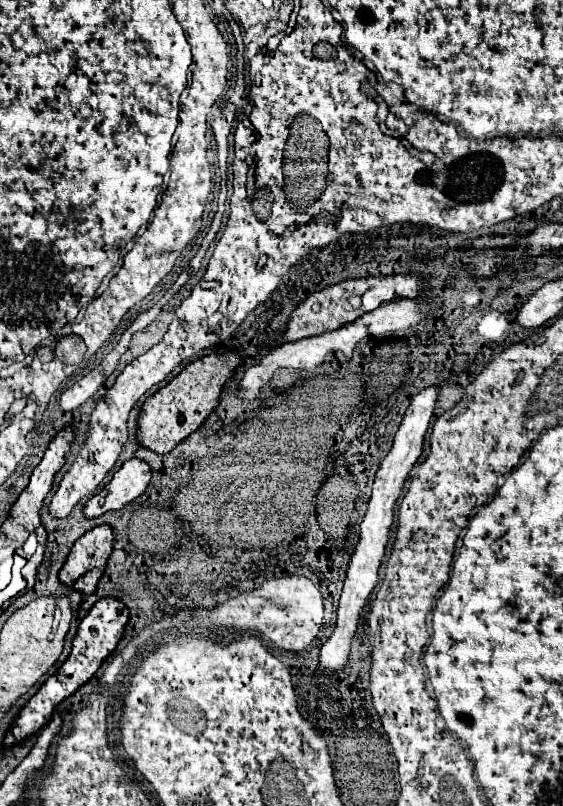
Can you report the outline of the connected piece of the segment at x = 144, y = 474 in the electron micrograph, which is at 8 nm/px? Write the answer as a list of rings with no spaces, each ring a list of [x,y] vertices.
[[[137,458],[127,460],[111,478],[111,482],[95,494],[83,508],[85,518],[93,520],[105,512],[121,510],[125,504],[141,496],[151,480],[151,468]]]

